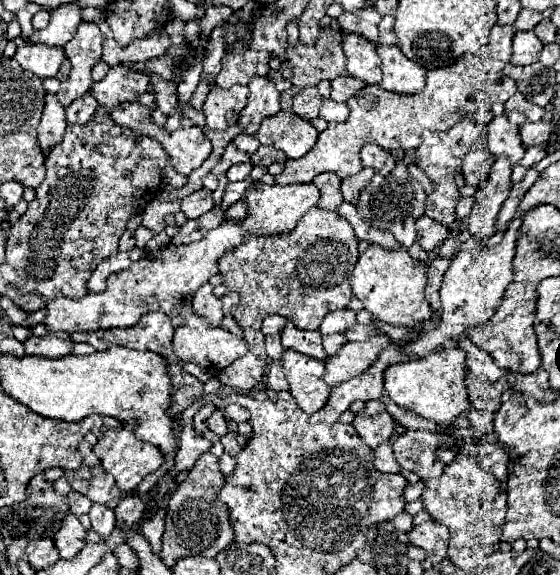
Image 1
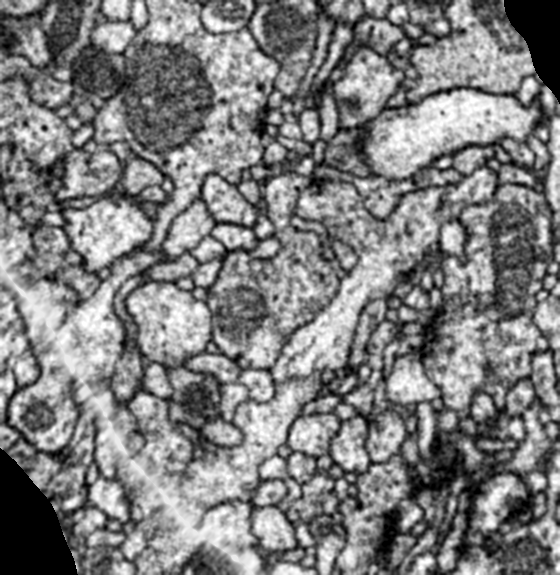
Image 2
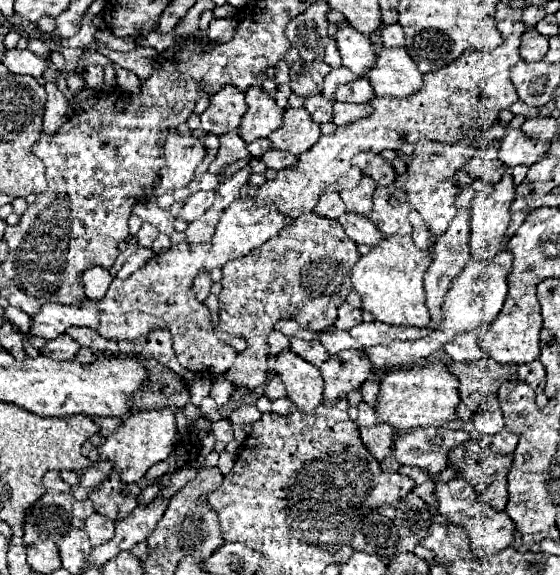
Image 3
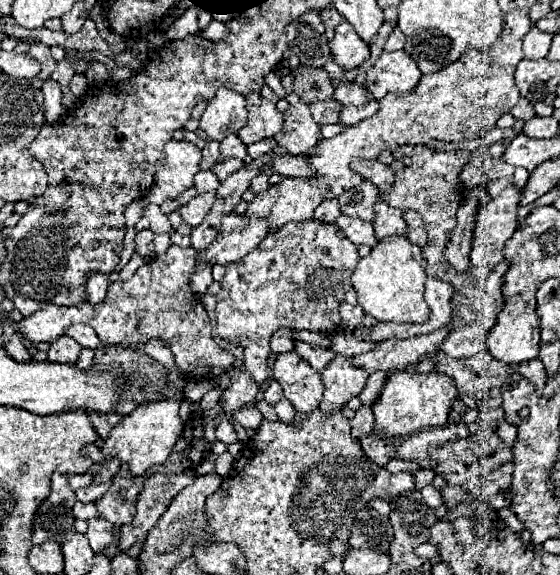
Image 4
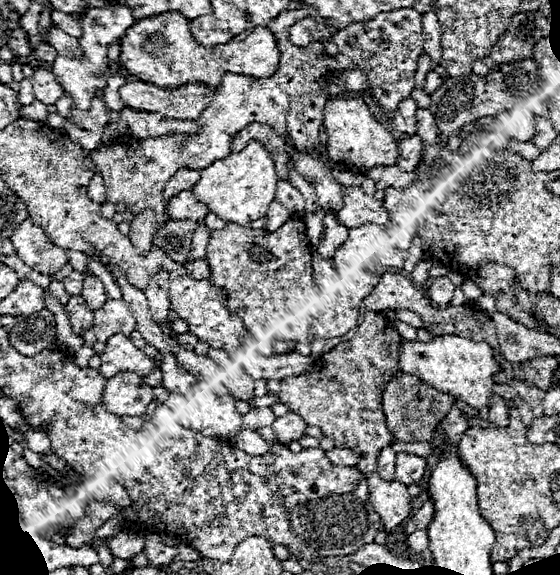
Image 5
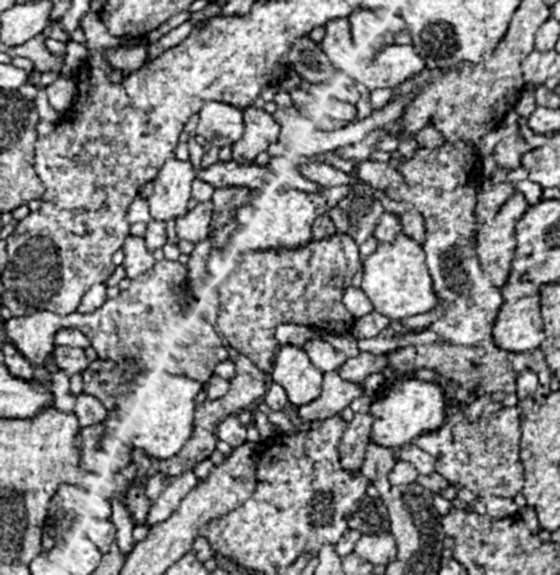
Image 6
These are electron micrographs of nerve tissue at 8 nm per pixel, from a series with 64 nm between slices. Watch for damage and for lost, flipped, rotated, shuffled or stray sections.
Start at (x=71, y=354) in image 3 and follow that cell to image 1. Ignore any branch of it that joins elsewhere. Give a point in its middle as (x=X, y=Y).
(x=54, y=346)

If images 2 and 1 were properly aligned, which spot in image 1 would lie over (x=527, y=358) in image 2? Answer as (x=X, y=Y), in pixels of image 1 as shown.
(x=64, y=139)

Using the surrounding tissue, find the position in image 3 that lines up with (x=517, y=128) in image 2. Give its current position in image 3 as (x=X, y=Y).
(x=3, y=361)

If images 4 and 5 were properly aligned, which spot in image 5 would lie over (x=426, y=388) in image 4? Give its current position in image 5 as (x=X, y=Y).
(x=329, y=123)

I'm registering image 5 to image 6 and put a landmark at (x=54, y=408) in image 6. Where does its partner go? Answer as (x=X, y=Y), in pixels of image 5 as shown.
(x=458, y=463)

